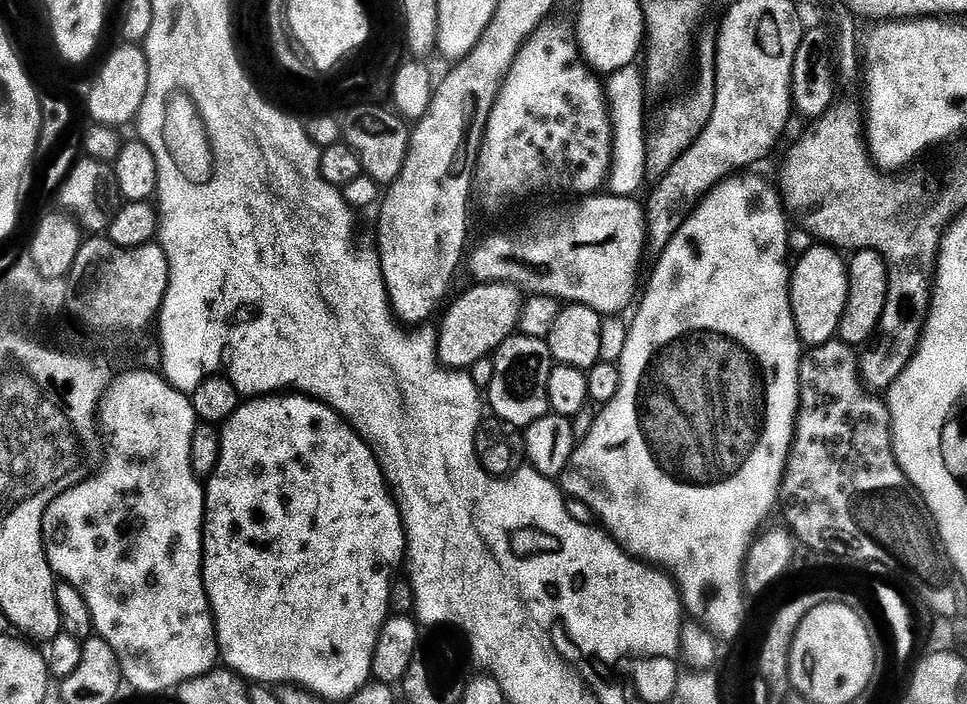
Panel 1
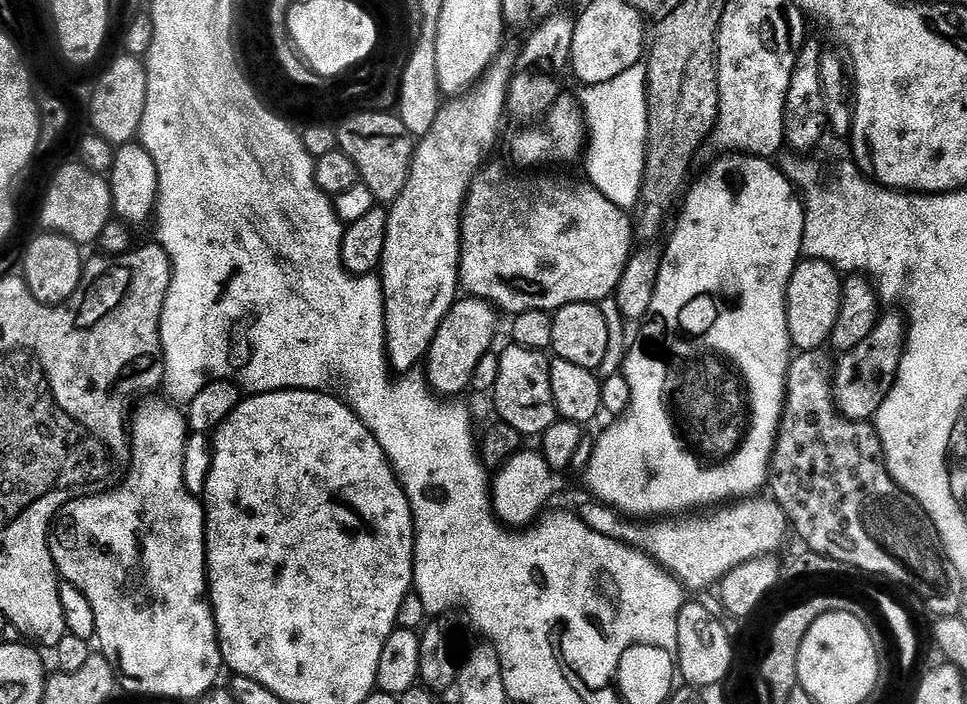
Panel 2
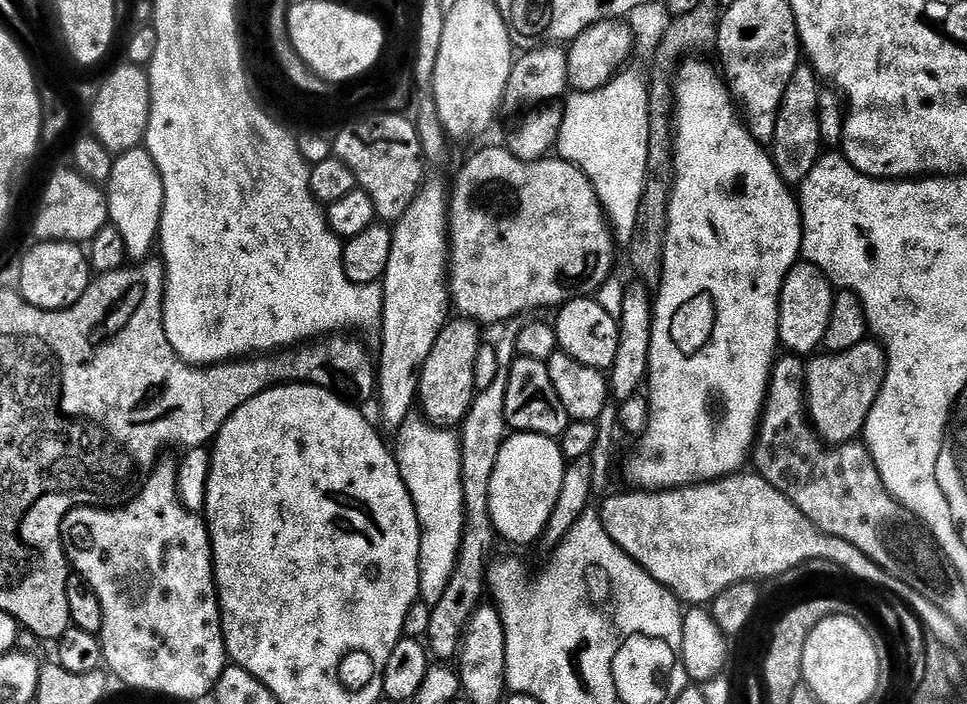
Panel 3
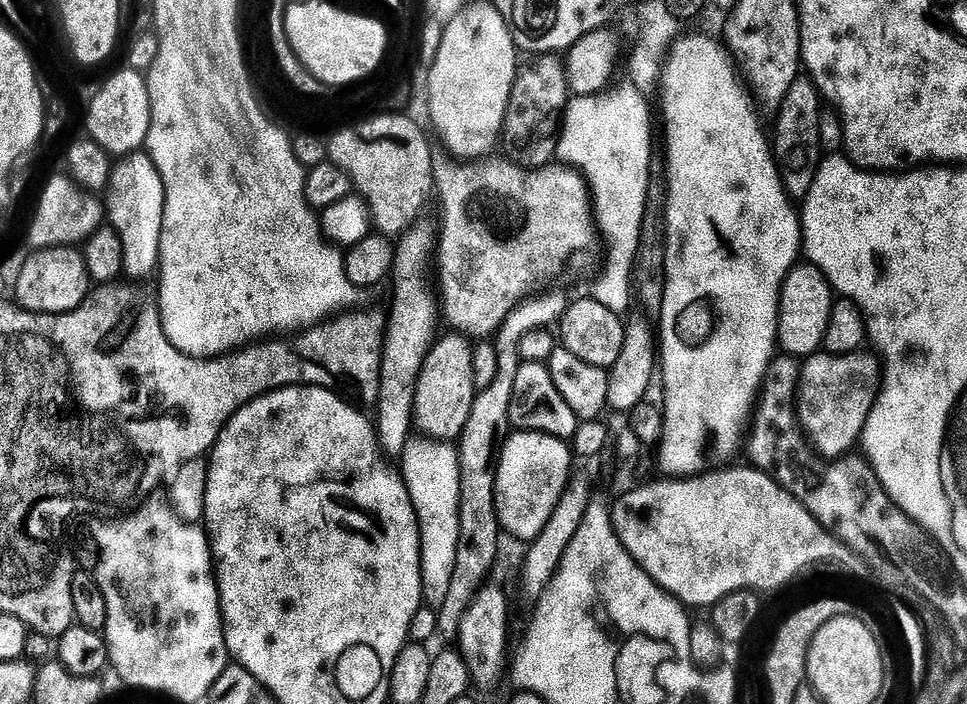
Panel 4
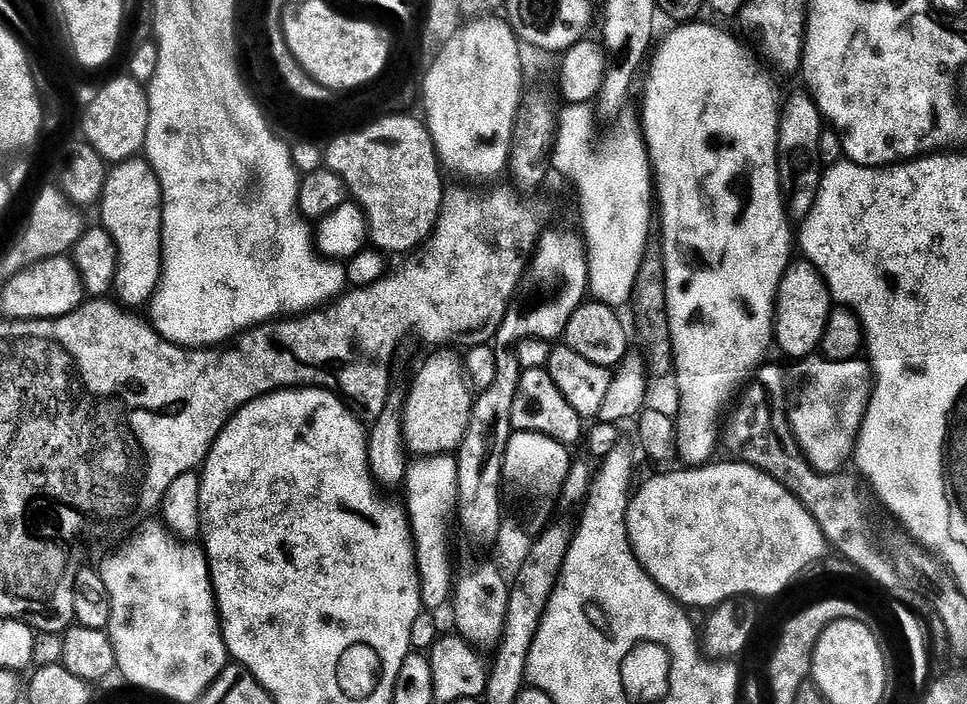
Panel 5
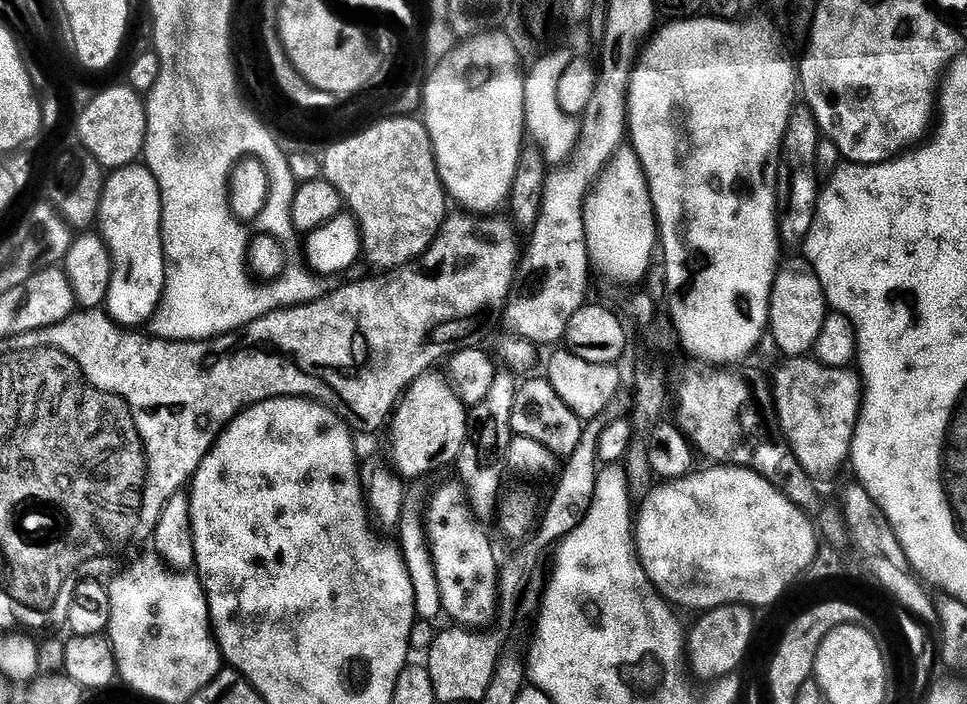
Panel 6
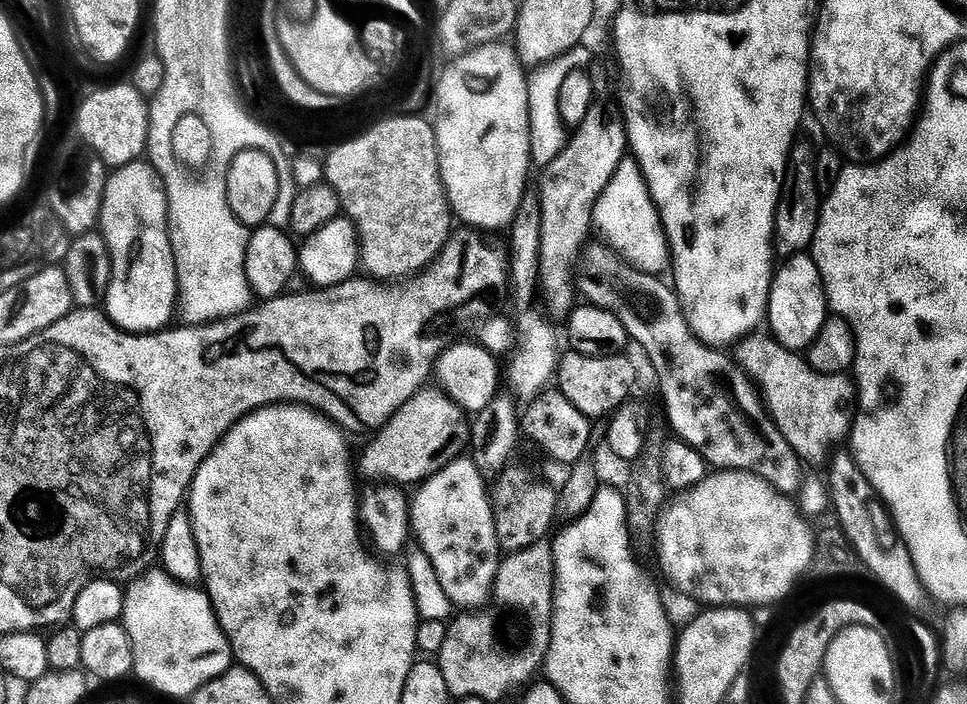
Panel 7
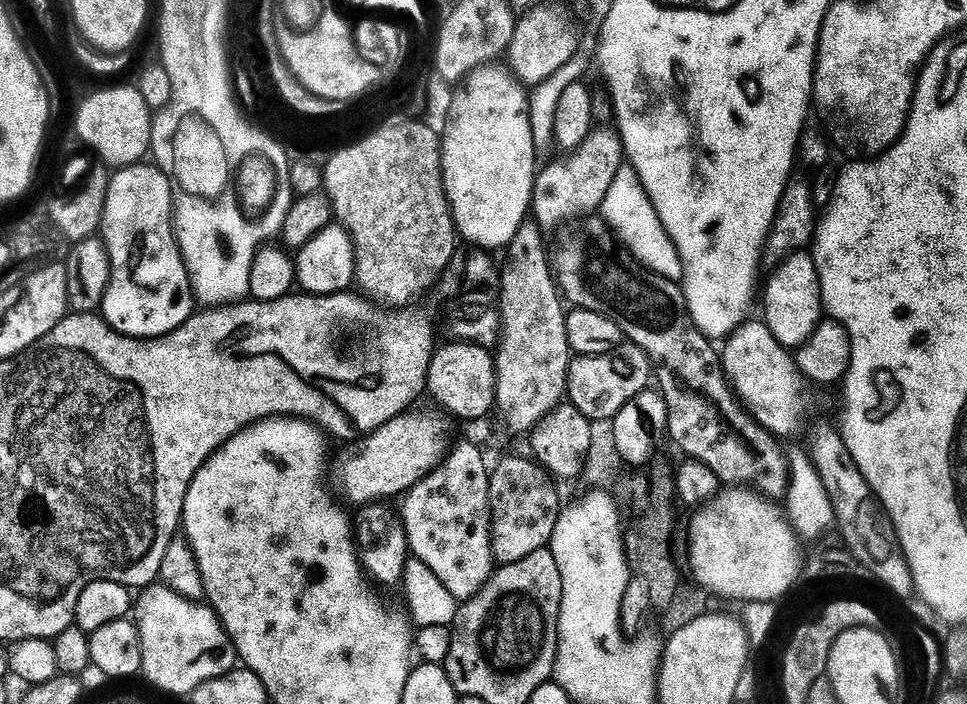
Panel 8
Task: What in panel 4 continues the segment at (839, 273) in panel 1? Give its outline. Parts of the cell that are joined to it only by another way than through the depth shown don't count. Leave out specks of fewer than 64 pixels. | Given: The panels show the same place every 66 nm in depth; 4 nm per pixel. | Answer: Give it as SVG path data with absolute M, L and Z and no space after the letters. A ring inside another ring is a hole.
M807 262L797 263L788 271L780 291L780 321L776 327L779 347L793 358L817 355L824 342L833 303L834 293L822 270Z

